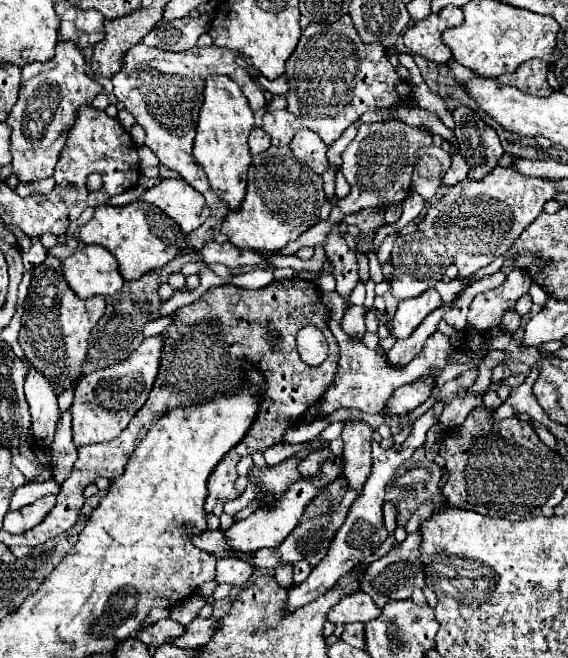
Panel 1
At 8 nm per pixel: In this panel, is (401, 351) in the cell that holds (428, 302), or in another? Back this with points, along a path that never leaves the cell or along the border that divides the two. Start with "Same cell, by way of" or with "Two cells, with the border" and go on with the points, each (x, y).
Two cells, with the border (397, 340), (409, 337), (425, 320), (425, 317), (442, 308), (444, 303)

